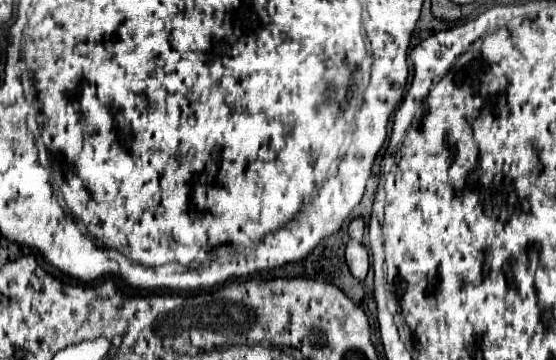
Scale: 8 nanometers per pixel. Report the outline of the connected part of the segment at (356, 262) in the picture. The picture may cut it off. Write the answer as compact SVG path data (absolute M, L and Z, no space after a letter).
M350 239L348 245L346 245L346 263L348 263L348 267L350 267L350 273L352 273L356 279L364 281L364 277L366 277L366 273L368 273L368 267L370 267L370 257L368 257L366 247L364 247L362 243Z

